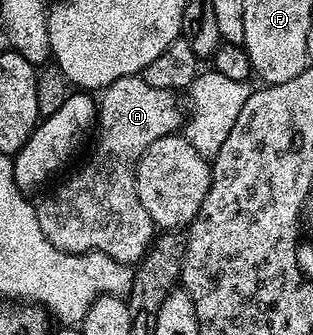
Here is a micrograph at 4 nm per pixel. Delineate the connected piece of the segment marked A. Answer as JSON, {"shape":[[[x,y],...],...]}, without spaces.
{"shape":[[[141,75],[119,78],[103,89],[97,105],[95,137],[97,145],[89,156],[89,161],[70,178],[61,184],[42,204],[36,205],[39,226],[46,238],[64,252],[101,252],[110,260],[118,260],[122,266],[140,265],[149,245],[153,243],[155,225],[153,219],[143,210],[135,186],[137,159],[155,142],[155,138],[172,136],[182,127],[183,110],[177,105],[178,97],[167,90],[147,86]]]}

